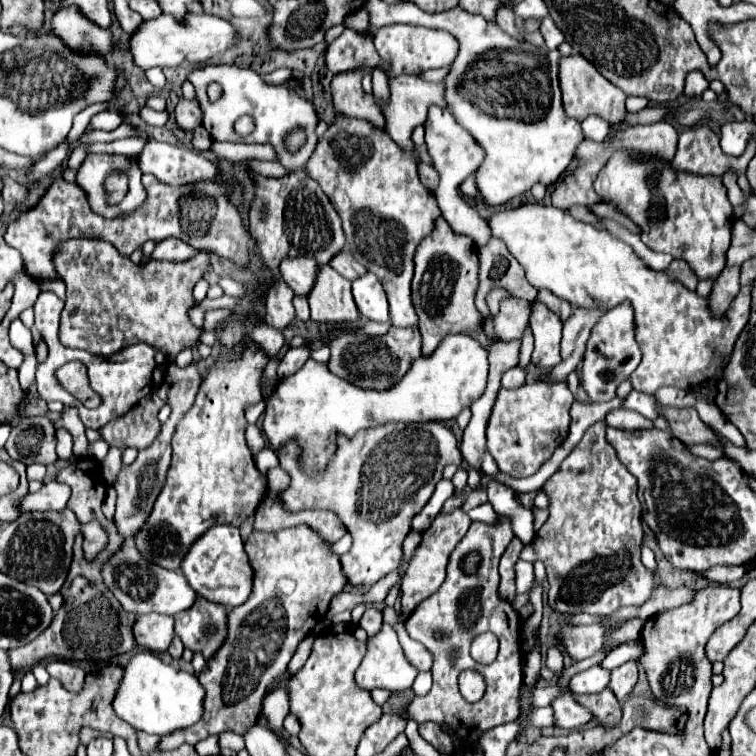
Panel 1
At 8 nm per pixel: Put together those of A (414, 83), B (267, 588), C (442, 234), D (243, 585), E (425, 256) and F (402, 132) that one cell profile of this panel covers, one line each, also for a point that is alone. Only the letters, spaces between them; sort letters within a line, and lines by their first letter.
A F
B
C E
D

